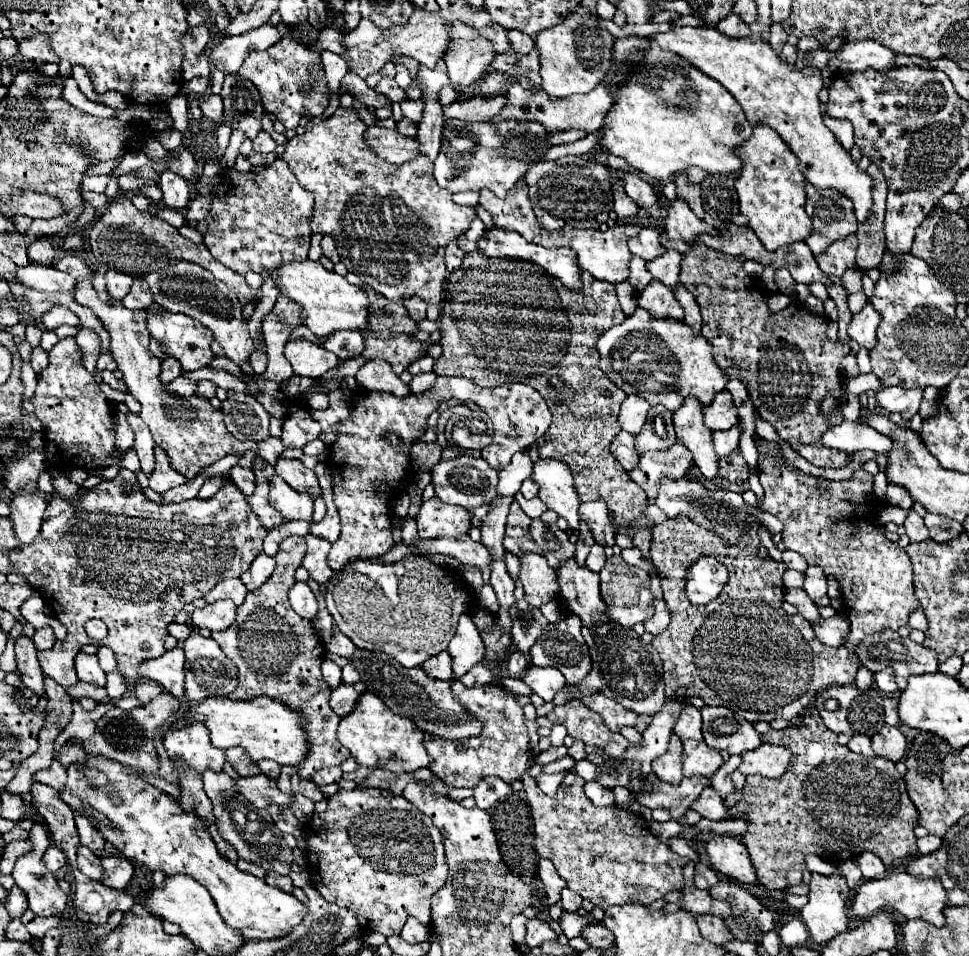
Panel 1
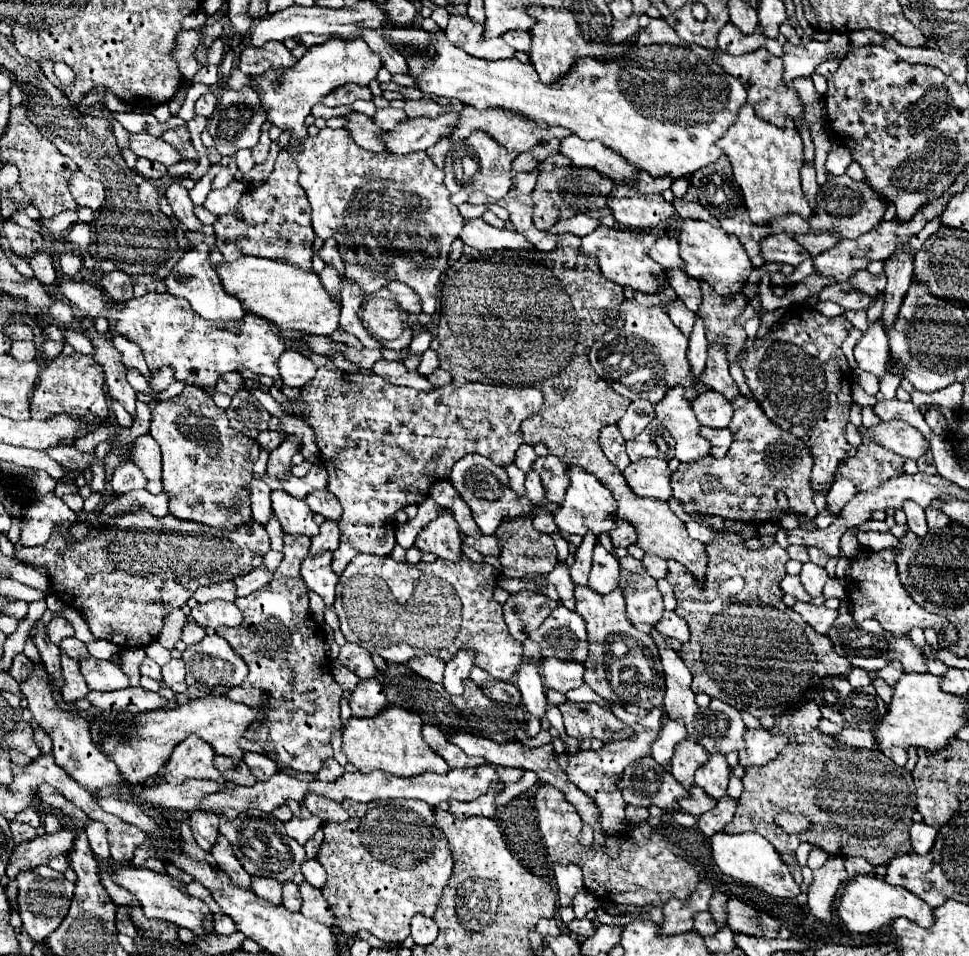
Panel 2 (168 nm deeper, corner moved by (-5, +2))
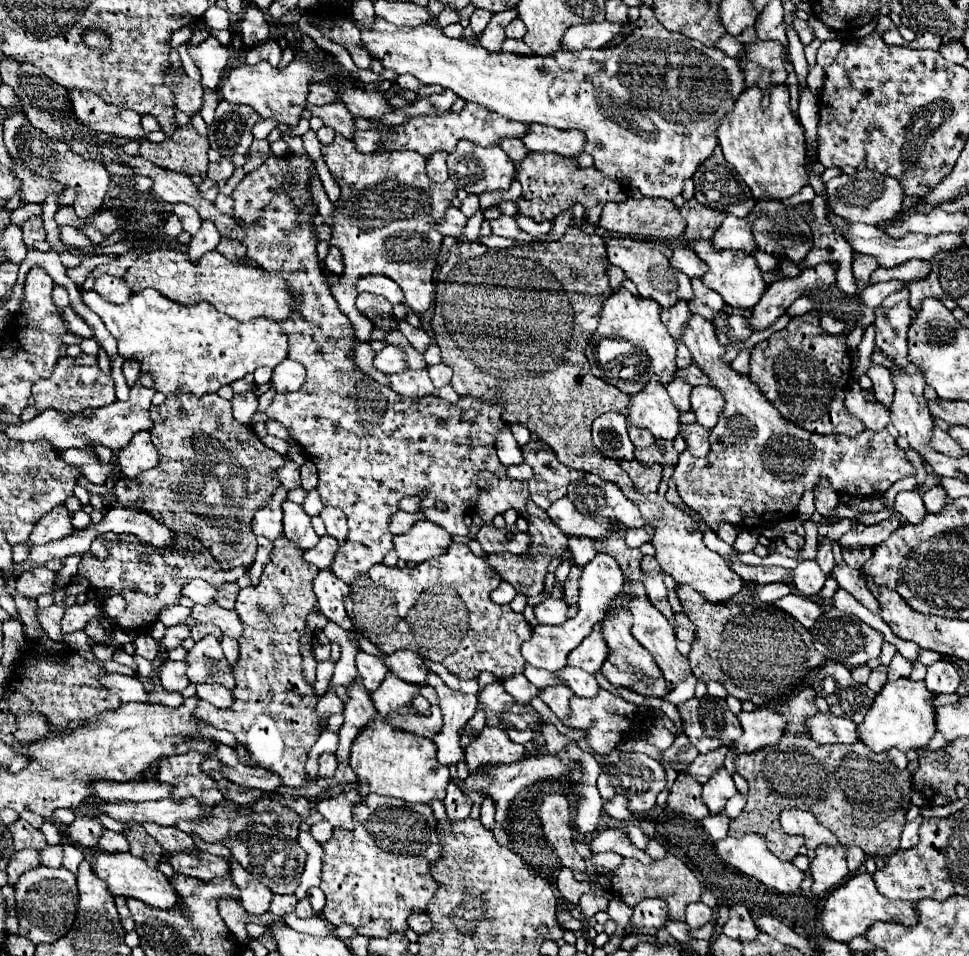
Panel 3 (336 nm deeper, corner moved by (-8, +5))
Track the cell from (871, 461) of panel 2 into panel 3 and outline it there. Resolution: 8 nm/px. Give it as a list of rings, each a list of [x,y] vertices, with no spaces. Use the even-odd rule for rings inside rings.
[[[692,316],[684,328],[682,344],[692,354],[692,360],[698,368],[704,368],[704,374],[710,378],[710,384],[718,388],[726,400],[724,410],[720,412],[720,420],[710,430],[710,452],[708,456],[696,458],[692,454],[680,454],[680,462],[674,468],[674,482],[680,498],[686,506],[696,510],[712,530],[720,522],[728,522],[740,528],[772,528],[778,522],[792,518],[796,512],[798,500],[804,490],[814,488],[818,478],[828,478],[834,492],[842,492],[848,496],[878,496],[884,494],[894,482],[914,476],[914,466],[906,458],[906,452],[900,450],[888,430],[882,432],[860,432],[856,438],[844,434],[812,434],[792,422],[788,422],[780,412],[764,398],[760,388],[750,382],[748,374],[736,372],[730,364],[724,364],[724,346],[716,340],[716,330],[702,316]]]

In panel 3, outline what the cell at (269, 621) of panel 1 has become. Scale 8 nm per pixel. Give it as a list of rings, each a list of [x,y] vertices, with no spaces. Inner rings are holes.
[[[280,536],[274,540],[274,550],[270,554],[270,560],[266,562],[260,584],[256,588],[248,586],[238,592],[236,598],[236,612],[240,616],[240,622],[244,624],[244,634],[238,640],[240,644],[240,658],[234,664],[234,704],[230,708],[216,708],[210,702],[200,700],[196,718],[202,722],[208,722],[220,730],[228,730],[236,736],[236,740],[248,750],[250,758],[258,762],[258,766],[268,768],[284,780],[286,786],[298,786],[306,778],[304,764],[310,748],[316,744],[320,730],[326,728],[326,724],[318,724],[316,720],[316,694],[310,684],[306,684],[302,676],[302,656],[300,656],[300,638],[306,630],[306,616],[314,608],[316,596],[312,592],[312,580],[316,578],[318,568],[304,562],[302,550],[298,550],[290,540]]]

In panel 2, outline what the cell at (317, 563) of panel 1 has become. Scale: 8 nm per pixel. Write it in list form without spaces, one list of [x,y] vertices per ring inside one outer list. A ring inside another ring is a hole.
[[[323,551],[321,555],[309,555],[307,559],[303,559],[301,577],[311,591],[323,597],[327,607],[333,605],[337,575],[331,569],[331,551]]]

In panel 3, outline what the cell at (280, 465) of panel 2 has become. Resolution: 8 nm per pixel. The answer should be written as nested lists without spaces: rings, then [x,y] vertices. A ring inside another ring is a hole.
[[[288,460],[284,468],[276,470],[276,472],[274,472],[274,476],[282,482],[282,486],[284,486],[288,492],[300,486],[300,468],[298,468],[292,460]]]

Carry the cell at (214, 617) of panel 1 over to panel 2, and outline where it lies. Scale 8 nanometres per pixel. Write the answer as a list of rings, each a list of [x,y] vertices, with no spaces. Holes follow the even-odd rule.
[[[213,601],[213,603],[197,605],[197,607],[191,609],[191,617],[197,625],[213,627],[213,629],[219,627],[219,625],[237,627],[237,625],[243,623],[241,611],[231,601]]]

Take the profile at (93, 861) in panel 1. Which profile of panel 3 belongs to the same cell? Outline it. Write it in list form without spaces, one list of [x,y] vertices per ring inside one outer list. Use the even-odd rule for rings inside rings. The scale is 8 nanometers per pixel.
[[[116,898],[116,908],[118,908],[118,914],[120,914],[120,920],[122,920],[122,926],[126,932],[130,932],[130,912],[128,912],[128,906],[126,906],[126,900],[124,898]]]

